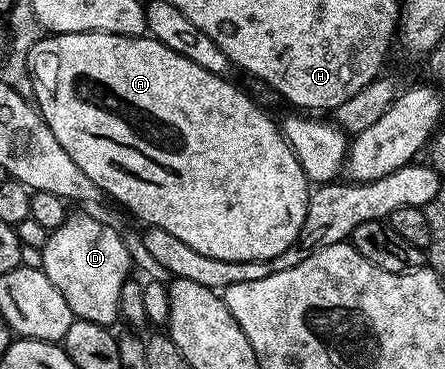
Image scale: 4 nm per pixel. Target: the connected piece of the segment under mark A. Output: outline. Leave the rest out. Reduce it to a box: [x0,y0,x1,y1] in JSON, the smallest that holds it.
[27,32,311,262]

